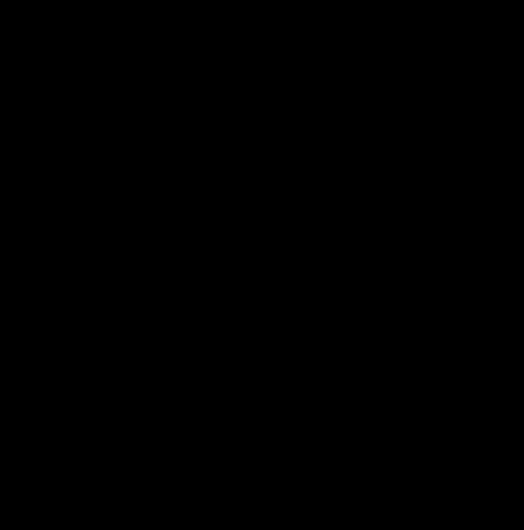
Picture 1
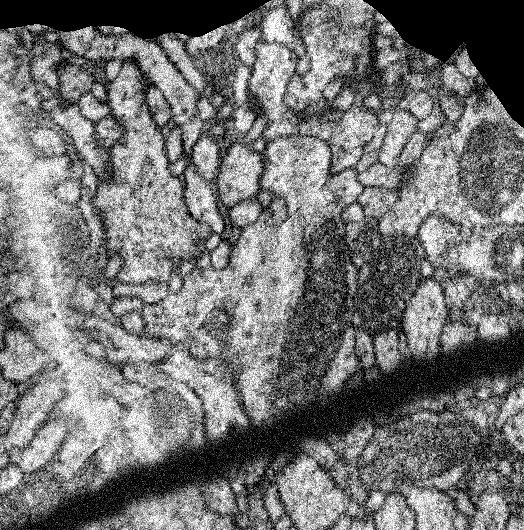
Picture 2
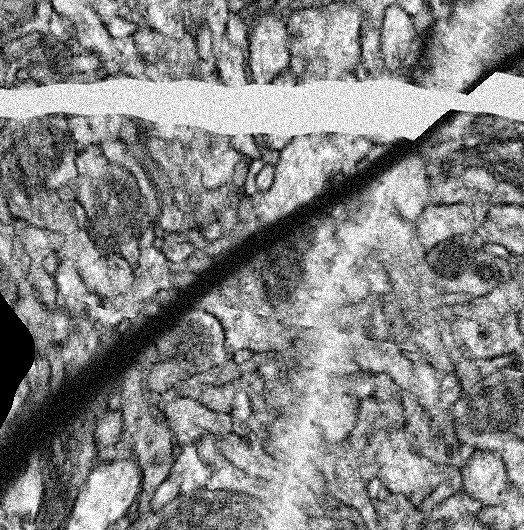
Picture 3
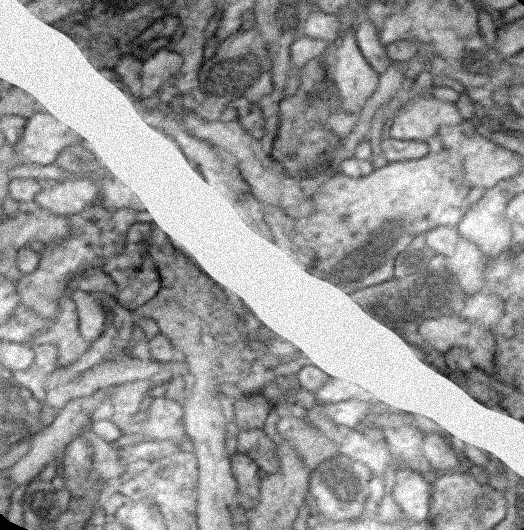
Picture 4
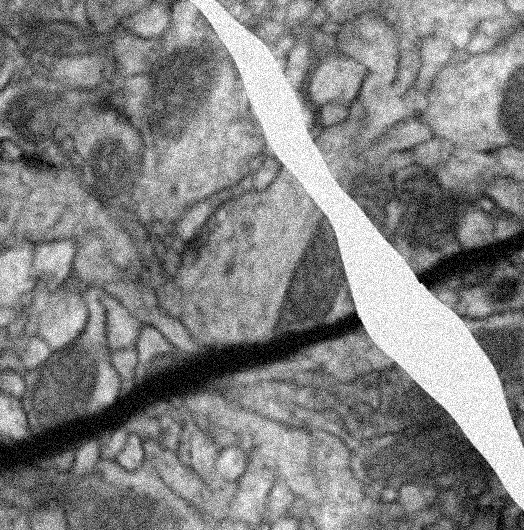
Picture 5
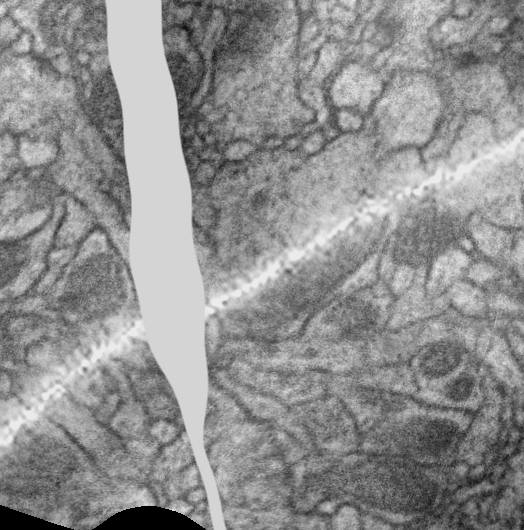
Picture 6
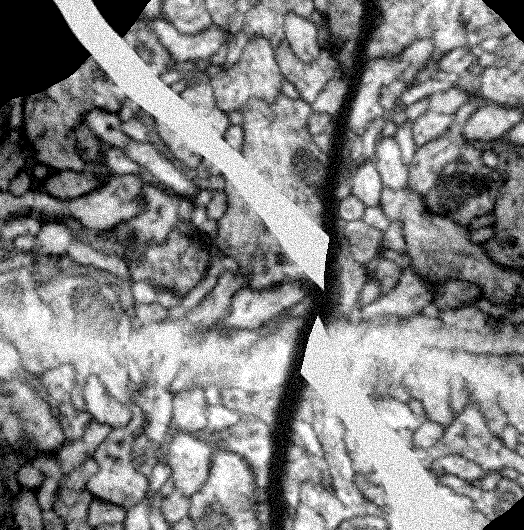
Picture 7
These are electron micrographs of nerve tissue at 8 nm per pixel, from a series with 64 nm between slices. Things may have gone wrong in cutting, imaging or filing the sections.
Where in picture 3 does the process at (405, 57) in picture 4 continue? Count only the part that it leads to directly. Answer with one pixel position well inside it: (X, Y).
(190, 8)

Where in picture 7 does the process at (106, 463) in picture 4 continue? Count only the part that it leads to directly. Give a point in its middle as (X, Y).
(469, 436)

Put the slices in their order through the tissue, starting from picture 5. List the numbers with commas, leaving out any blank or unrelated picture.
5, 6, 2, 3, 7, 4

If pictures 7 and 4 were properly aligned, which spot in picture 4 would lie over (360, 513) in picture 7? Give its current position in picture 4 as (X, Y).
(40, 407)

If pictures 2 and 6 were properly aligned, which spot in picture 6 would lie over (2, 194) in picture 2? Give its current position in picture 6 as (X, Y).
(82, 8)

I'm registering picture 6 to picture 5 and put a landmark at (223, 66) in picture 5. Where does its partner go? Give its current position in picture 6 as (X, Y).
(290, 30)

